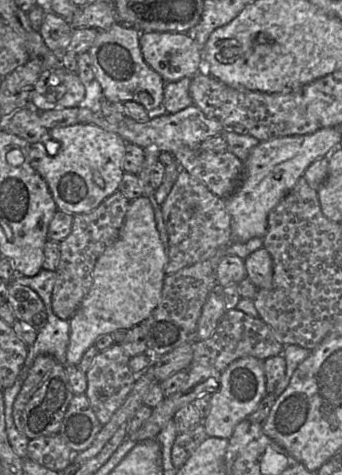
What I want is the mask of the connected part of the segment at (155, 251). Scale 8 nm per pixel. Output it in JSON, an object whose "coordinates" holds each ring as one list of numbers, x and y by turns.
{"coordinates":[[142,196,130,201,117,240,97,259,91,287,69,319,68,364,77,365,99,337,120,329,129,330,150,316,161,298,167,263,151,199]]}

